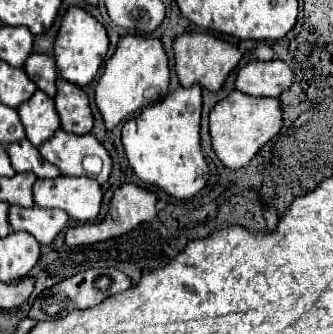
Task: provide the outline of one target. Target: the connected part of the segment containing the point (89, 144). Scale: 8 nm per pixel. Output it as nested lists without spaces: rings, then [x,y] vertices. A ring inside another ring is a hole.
[[[58,129],[48,141],[44,141],[38,147],[38,151],[46,161],[58,167],[60,175],[86,177],[88,173],[82,169],[82,159],[86,155],[98,155],[104,161],[104,167],[96,179],[100,185],[108,179],[112,171],[112,159],[108,151],[100,145],[100,141],[92,133],[74,135],[74,133],[66,133],[64,129]]]

